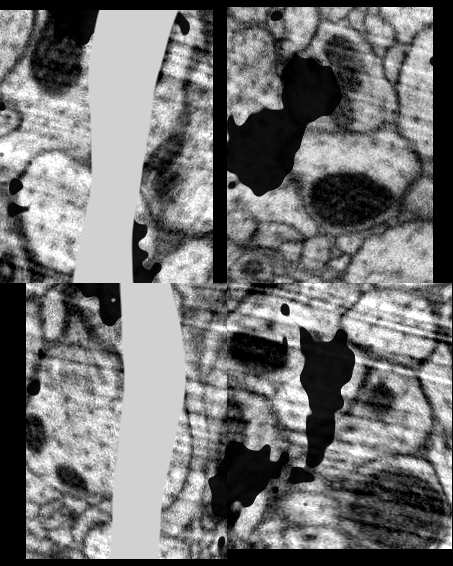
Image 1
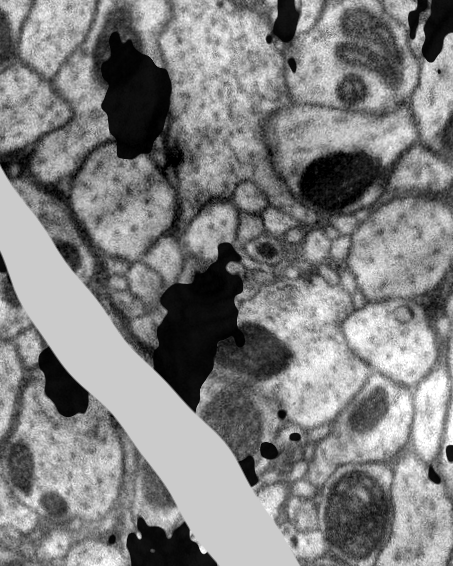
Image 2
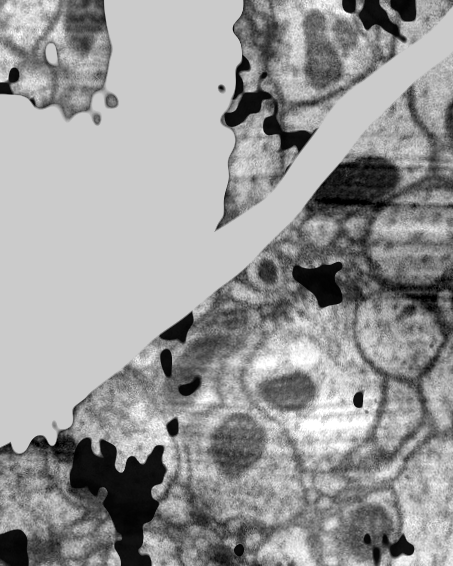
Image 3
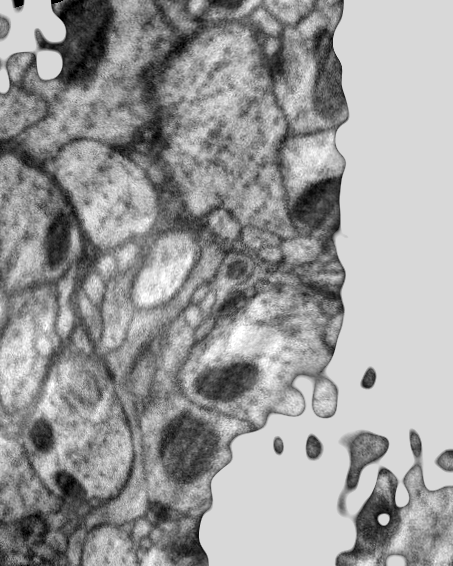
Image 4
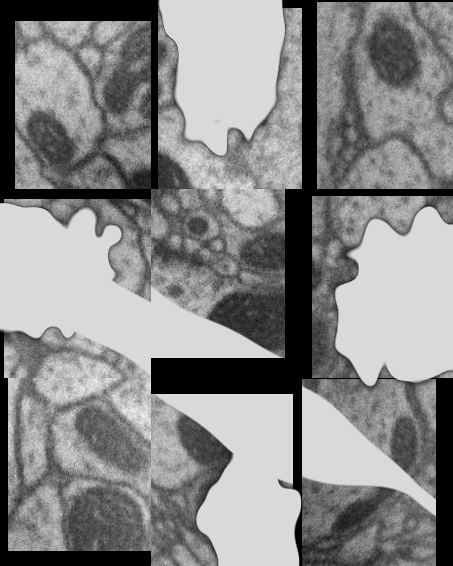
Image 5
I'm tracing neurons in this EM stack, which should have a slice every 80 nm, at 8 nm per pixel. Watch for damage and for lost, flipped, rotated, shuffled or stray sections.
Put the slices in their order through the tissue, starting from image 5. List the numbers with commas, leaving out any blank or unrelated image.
5, 2, 1, 4, 3

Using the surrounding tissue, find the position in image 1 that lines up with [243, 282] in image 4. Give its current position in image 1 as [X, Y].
[265, 279]

